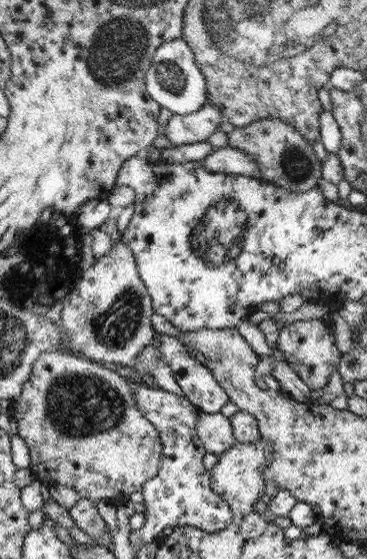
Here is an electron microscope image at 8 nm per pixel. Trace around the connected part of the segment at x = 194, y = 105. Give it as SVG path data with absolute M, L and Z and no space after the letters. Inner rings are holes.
M174 38L160 44L148 64L144 74L147 94L161 107L167 108L171 114L186 115L202 107L206 100L206 80L194 63L194 56L186 42Z

